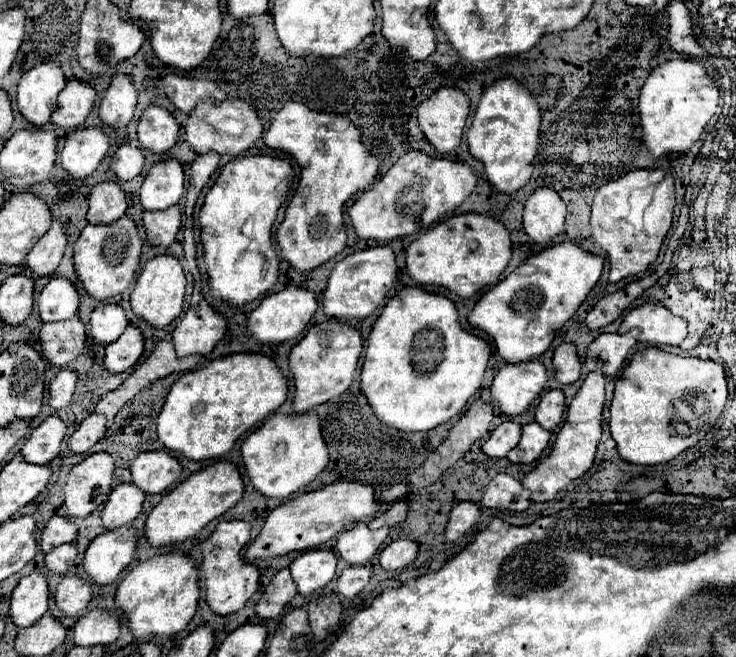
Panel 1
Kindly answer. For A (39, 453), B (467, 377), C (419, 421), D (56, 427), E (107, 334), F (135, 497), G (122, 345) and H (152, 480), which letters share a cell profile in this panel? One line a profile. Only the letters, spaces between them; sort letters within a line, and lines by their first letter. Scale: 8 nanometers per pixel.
A D
B C
E
F
G
H

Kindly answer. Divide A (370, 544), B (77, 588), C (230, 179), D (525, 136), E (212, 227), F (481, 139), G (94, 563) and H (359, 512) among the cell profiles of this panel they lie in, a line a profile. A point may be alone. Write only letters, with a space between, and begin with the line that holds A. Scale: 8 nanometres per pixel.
A
B
C E
D F
G
H

